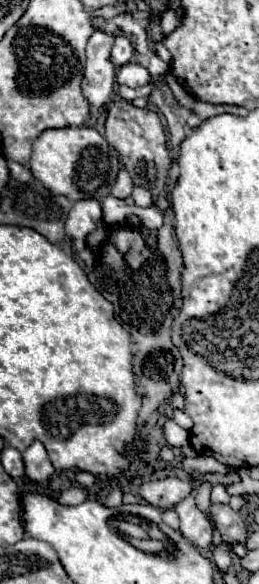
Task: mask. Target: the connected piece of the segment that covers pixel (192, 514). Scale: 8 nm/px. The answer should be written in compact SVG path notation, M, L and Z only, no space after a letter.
M189 495L185 497L175 511L179 513L181 519L181 535L185 535L185 539L189 539L195 547L199 547L201 551L207 551L211 547L211 537L213 537L213 529L209 519L197 509L195 499Z

